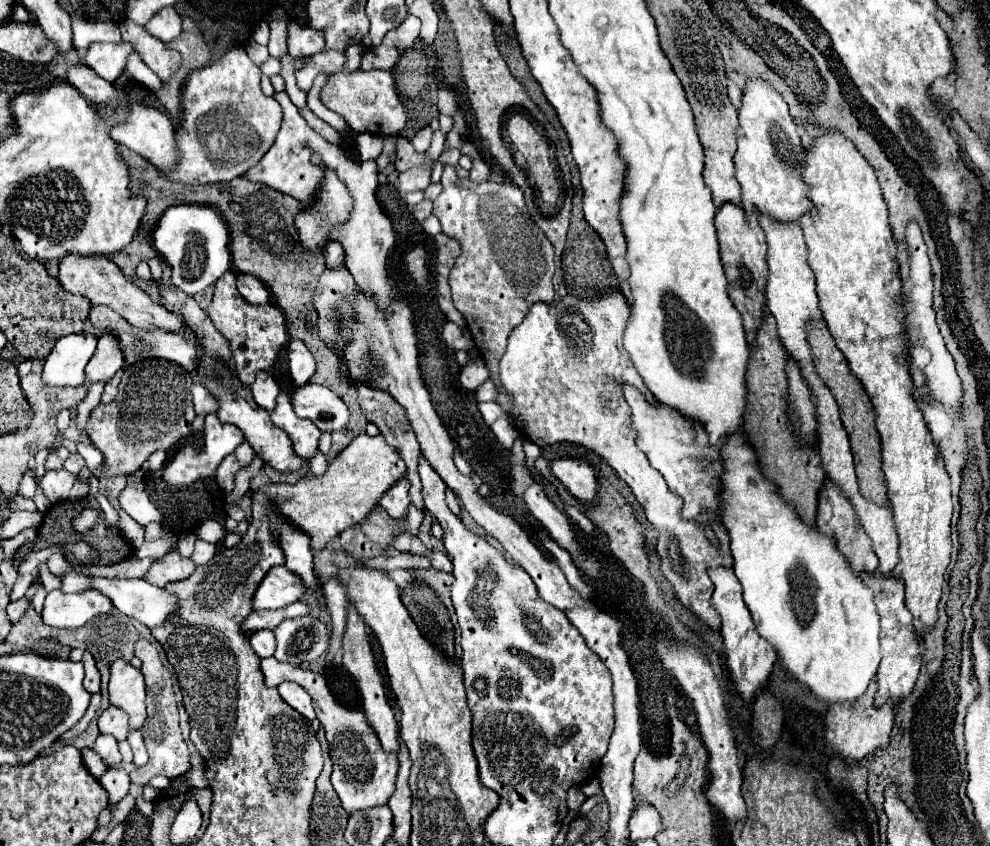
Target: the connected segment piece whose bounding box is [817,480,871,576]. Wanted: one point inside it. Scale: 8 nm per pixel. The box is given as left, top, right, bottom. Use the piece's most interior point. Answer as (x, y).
(836, 519)

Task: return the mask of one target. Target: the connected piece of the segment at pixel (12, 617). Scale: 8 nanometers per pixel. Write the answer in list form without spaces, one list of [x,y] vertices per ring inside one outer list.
[[[21,598],[21,600],[17,600],[17,602],[11,602],[9,606],[7,606],[7,616],[9,616],[9,622],[19,622],[21,620],[21,616],[25,614],[25,610],[27,610],[27,606],[29,606],[29,602],[25,600],[25,598]]]

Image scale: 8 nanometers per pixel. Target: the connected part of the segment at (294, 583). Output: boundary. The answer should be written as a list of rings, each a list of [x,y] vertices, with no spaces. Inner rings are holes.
[[[275,566],[267,572],[253,596],[253,610],[283,608],[297,602],[305,594],[305,586],[285,566]]]

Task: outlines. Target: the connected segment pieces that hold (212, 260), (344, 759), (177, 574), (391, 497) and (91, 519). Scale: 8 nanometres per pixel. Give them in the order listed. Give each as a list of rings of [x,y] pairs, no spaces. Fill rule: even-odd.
[[[179,204],[165,210],[153,234],[155,250],[165,258],[165,262],[173,270],[173,284],[179,290],[185,290],[189,296],[205,290],[215,284],[219,276],[223,276],[231,268],[231,252],[229,252],[229,226],[223,214],[205,204]]]
[[[263,658],[261,660],[261,672],[265,676],[267,688],[277,688],[281,682],[293,680],[293,682],[301,684],[309,692],[309,696],[313,698],[317,718],[321,720],[321,724],[325,728],[327,742],[329,742],[329,748],[331,748],[331,760],[333,760],[331,782],[333,782],[337,796],[341,798],[343,810],[351,816],[353,812],[365,812],[365,810],[371,810],[375,806],[385,806],[389,802],[391,794],[395,792],[395,778],[397,778],[399,764],[397,764],[395,756],[385,754],[377,734],[367,724],[363,712],[347,710],[347,708],[339,706],[335,702],[333,694],[329,692],[325,678],[321,674],[311,672],[311,670],[303,670],[299,666],[283,664],[277,658]]]
[[[171,552],[167,556],[163,556],[161,560],[157,560],[149,572],[145,574],[145,580],[155,584],[155,586],[165,586],[169,582],[175,582],[175,580],[183,580],[187,576],[193,574],[193,568],[195,564],[189,560],[189,558],[181,558],[179,552]]]
[[[399,478],[397,484],[393,484],[379,500],[379,504],[389,512],[389,516],[399,518],[405,514],[405,508],[411,504],[409,502],[409,482],[405,478]]]
[[[85,508],[83,514],[73,522],[73,528],[77,532],[85,532],[85,530],[89,530],[95,524],[95,520],[97,520],[97,512],[91,510],[91,508]]]

